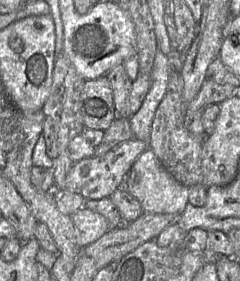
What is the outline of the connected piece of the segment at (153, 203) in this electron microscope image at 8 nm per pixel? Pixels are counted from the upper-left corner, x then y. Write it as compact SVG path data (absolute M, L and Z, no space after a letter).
M147 148L134 162L124 188L137 199L144 212L169 214L178 217L188 202L188 187L178 182L161 164L154 151Z

